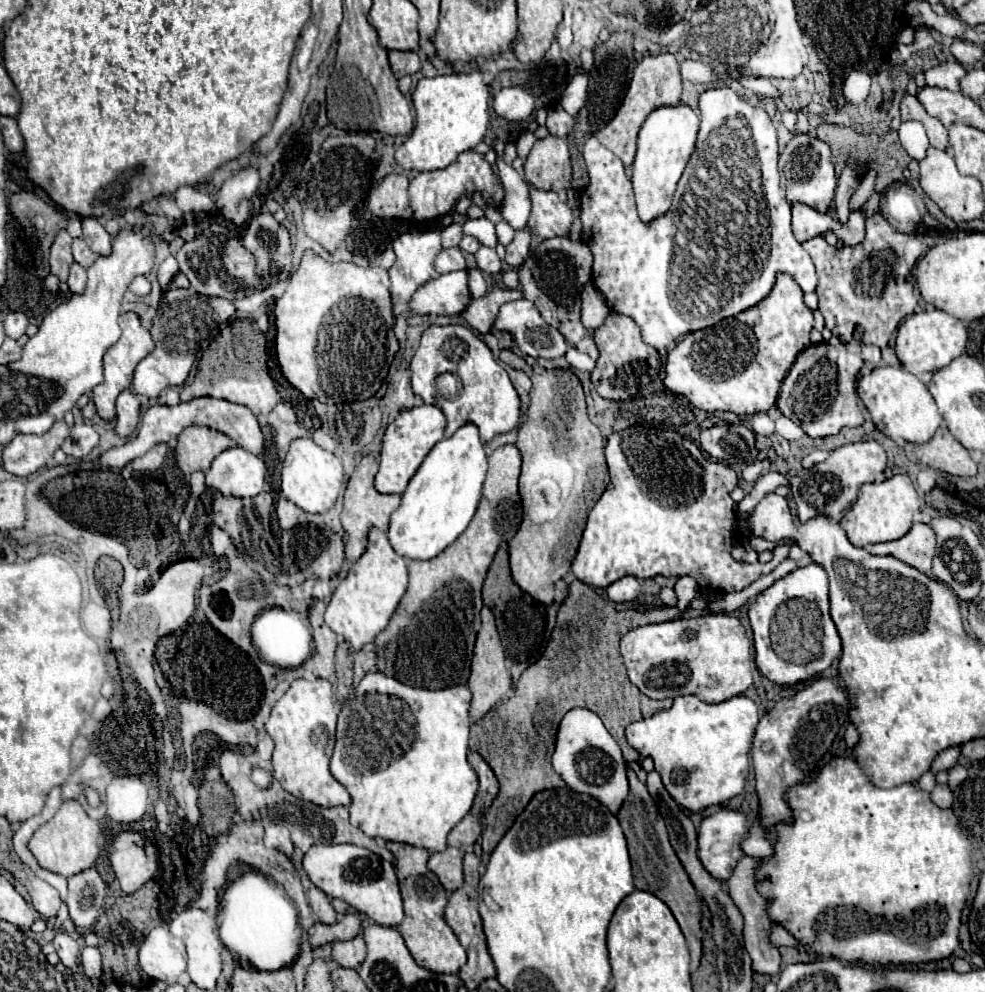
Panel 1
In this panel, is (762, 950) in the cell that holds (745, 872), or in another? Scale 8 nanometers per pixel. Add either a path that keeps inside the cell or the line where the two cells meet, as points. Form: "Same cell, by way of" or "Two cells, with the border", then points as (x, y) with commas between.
Same cell, by way of (750, 913)

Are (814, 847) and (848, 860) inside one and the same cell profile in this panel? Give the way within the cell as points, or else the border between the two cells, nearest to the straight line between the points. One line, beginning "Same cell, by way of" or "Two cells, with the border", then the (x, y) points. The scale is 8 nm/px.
Same cell, by way of (832, 848)

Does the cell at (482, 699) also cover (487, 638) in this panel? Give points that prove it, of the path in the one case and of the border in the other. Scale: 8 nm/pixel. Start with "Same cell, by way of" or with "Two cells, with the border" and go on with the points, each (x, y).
Same cell, by way of (483, 669)

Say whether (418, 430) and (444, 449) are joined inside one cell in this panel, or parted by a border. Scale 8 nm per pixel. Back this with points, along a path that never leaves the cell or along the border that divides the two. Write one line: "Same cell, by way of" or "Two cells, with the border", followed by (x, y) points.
Two cells, with the border (402, 495), (409, 485), (409, 480), (415, 475), (417, 468), (425, 460), (425, 456), (444, 437)

